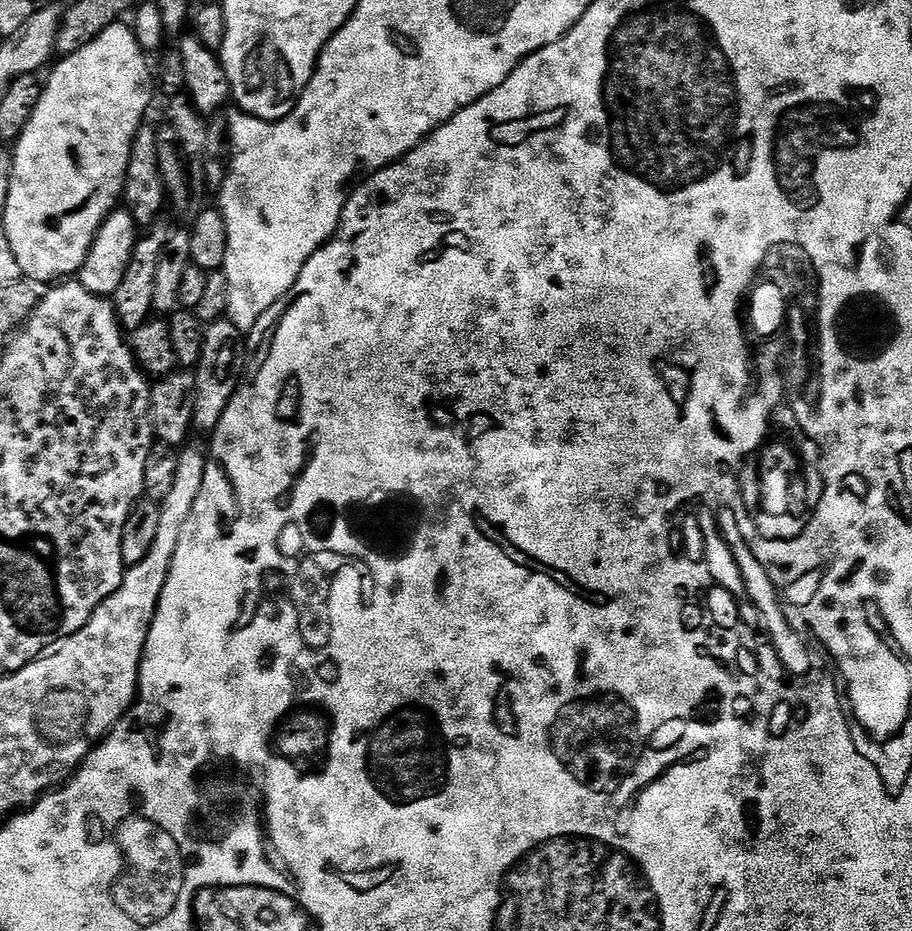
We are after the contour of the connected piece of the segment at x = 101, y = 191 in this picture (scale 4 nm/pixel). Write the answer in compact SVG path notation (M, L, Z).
M117 22L102 30L100 34L88 45L82 46L76 53L63 57L60 65L49 74L48 80L43 81L44 93L38 98L38 110L34 110L34 118L26 125L26 130L14 141L16 153L12 156L12 168L8 172L8 197L6 198L6 214L2 218L6 226L6 242L10 242L10 250L14 250L14 258L18 258L18 266L21 273L29 281L37 285L51 285L53 282L72 278L79 273L80 268L86 262L86 254L90 254L90 246L106 218L111 212L116 211L124 194L124 183L126 182L126 170L130 166L130 150L138 130L145 123L144 115L152 104L152 92L154 96L154 72L148 69L149 57L138 38L132 33L127 23Z

